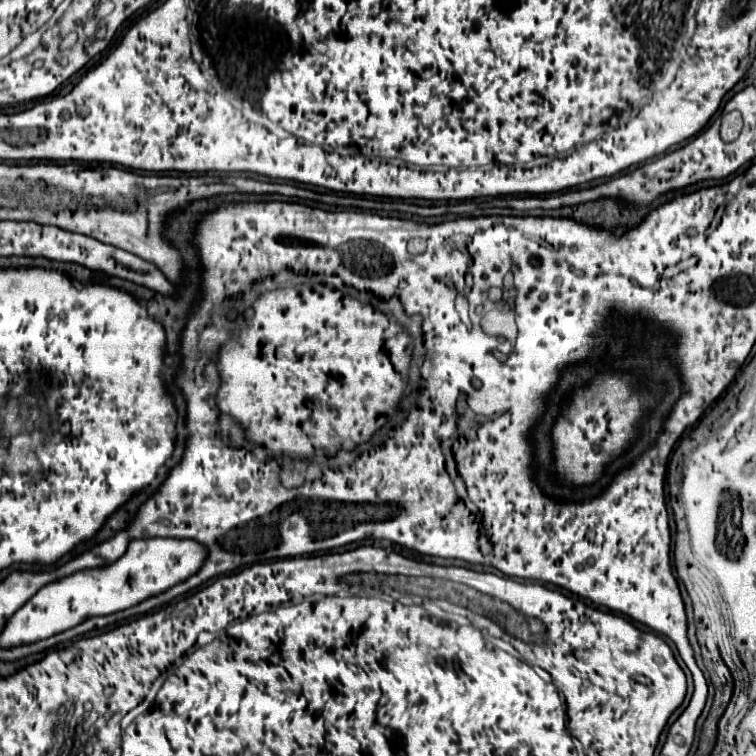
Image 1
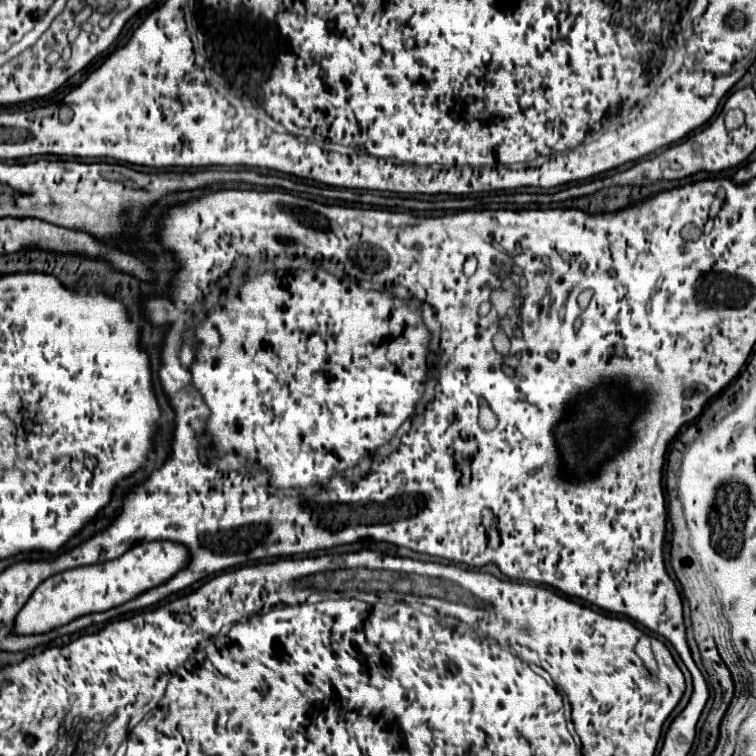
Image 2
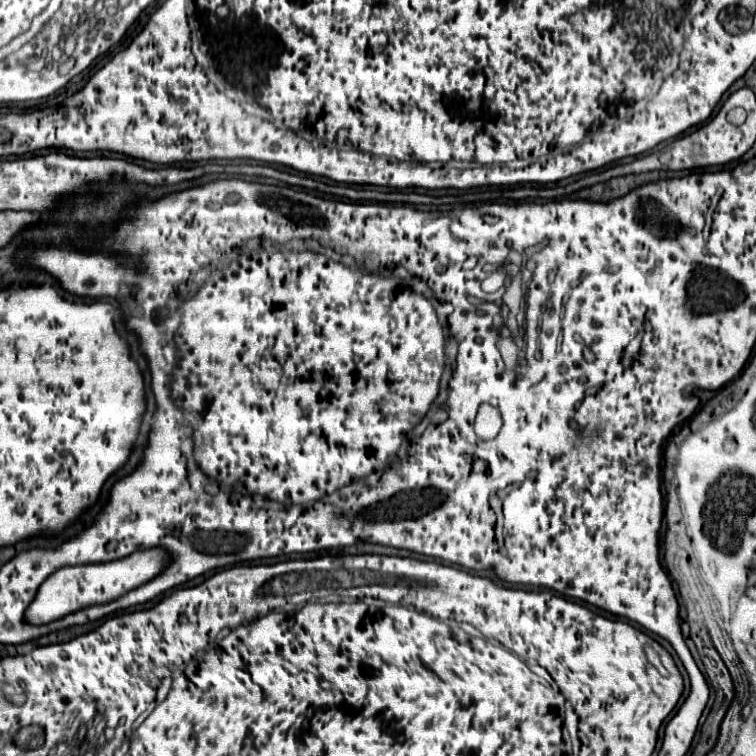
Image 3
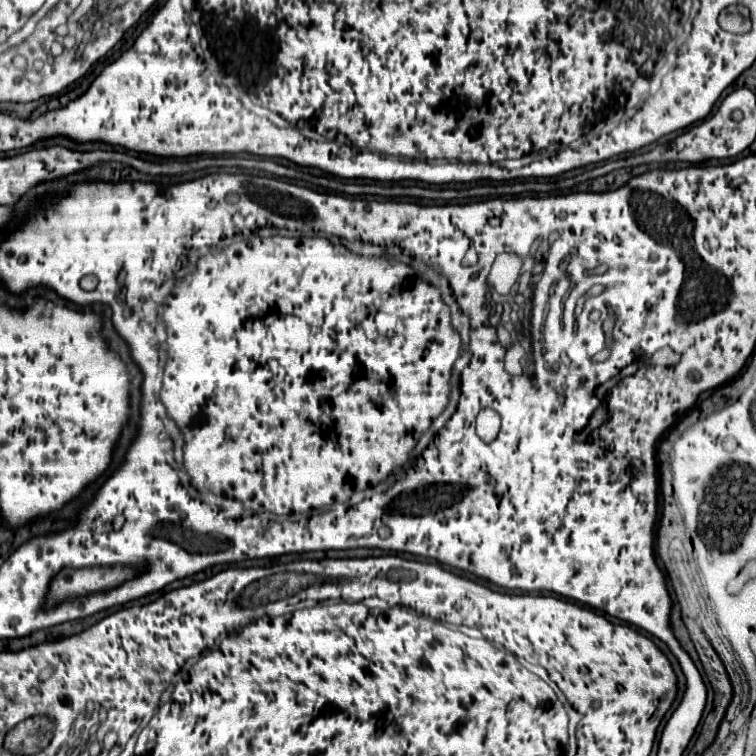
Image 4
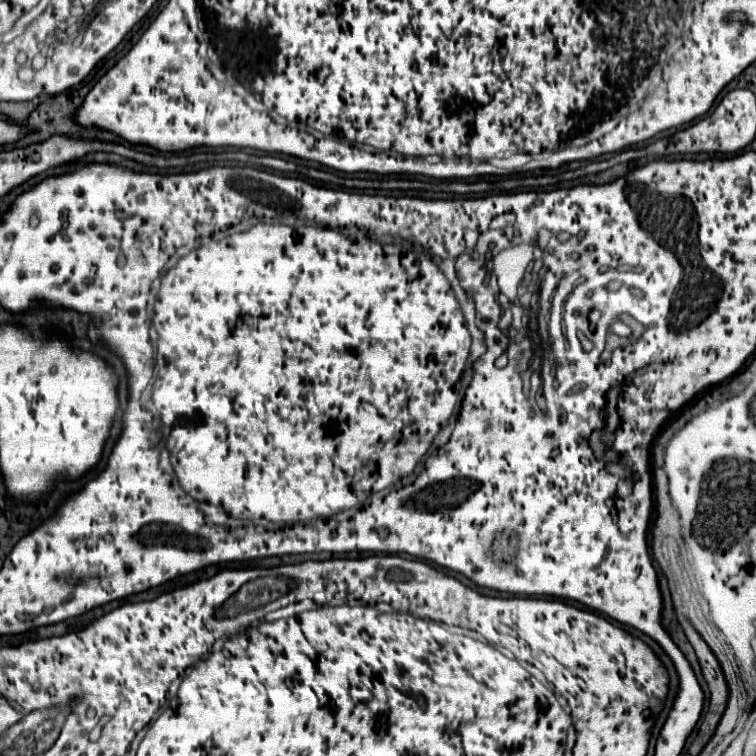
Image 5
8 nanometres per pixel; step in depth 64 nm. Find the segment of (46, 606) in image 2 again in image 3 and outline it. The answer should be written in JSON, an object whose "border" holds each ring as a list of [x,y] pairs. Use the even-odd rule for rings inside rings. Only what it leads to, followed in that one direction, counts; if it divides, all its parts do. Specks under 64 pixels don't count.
{"border":[[[154,548],[154,550],[140,550],[134,552],[128,558],[114,560],[114,562],[104,562],[104,564],[86,564],[86,566],[66,566],[54,572],[44,586],[40,586],[36,600],[32,606],[28,606],[28,622],[32,624],[44,624],[52,622],[56,618],[62,618],[64,614],[76,612],[84,606],[94,606],[94,604],[104,604],[110,602],[112,598],[118,598],[120,594],[152,580],[168,562],[168,556]]]}

